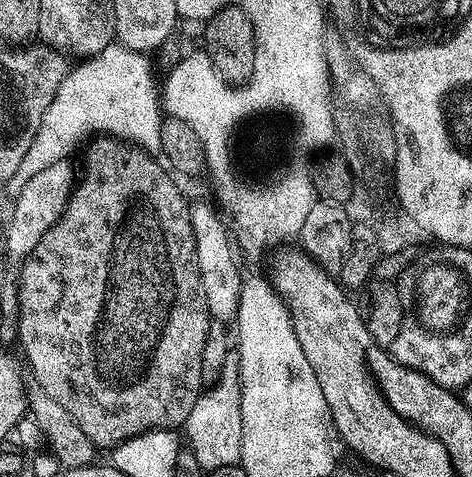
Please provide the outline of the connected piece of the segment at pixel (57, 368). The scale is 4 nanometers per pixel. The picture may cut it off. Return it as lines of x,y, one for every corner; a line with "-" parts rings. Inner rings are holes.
96,137
87,147
84,175
82,171
78,182
73,186
72,195
66,209
60,214
60,220
50,225
46,233
42,233
42,241
38,241
38,245
34,245
24,262
19,264
20,279
18,278
16,288
20,306
18,320
20,319
20,343
32,365
32,373
36,377
35,386
46,389
46,393
50,393
50,397
54,397
54,401
58,401
58,405
62,405
62,409
66,409
66,413
70,413
70,417
74,417
74,421
82,425
82,433
86,433
86,437
90,437
97,448
111,449
147,431
180,429
185,426
194,401
198,401
205,386
202,377
202,349
206,349
206,337
214,320
208,311
206,289
202,289
196,237
188,212
190,203
189,200
184,200
179,185
172,180
173,172
159,158
120,139

